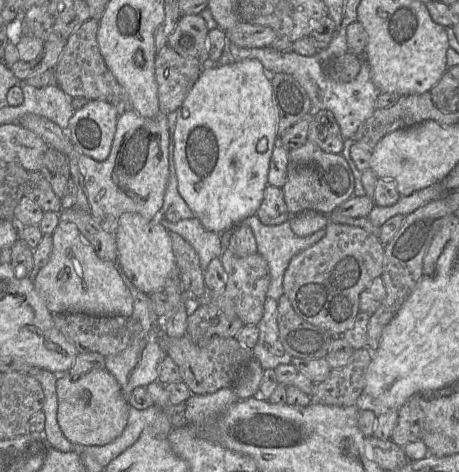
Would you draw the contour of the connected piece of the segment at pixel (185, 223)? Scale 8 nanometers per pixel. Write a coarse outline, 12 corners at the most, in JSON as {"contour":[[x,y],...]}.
{"contour":[[197,218],[159,222],[194,248],[203,271],[221,257],[220,234]]}

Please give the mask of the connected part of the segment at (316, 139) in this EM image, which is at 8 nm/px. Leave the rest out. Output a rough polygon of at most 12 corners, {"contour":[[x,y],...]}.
{"contour":[[320,110],[308,140],[341,154],[345,139],[333,113]]}

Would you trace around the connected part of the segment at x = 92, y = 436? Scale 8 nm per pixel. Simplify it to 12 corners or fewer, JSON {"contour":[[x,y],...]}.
{"contour":[[106,368],[57,375],[58,424],[75,446],[123,432],[130,404]]}

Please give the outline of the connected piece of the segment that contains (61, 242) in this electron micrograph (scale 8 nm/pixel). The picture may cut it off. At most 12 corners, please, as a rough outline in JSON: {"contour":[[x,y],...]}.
{"contour":[[75,224],[34,279],[51,313],[132,316],[133,297]]}

